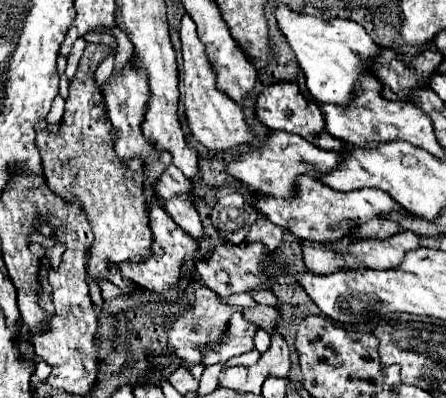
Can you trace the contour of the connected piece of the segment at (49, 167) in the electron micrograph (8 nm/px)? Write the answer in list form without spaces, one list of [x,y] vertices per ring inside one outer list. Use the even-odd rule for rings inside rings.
[[[88,43],[80,59],[76,79],[70,83],[70,95],[66,99],[66,113],[62,117],[60,131],[56,135],[40,133],[36,137],[50,191],[60,195],[66,203],[78,203],[94,231],[94,245],[88,259],[88,281],[96,285],[106,279],[106,271],[116,269],[116,265],[124,261],[146,261],[152,255],[154,243],[148,219],[148,201],[142,189],[142,161],[132,161],[128,167],[118,161],[104,97],[94,81],[94,71],[108,53],[108,47]]]

